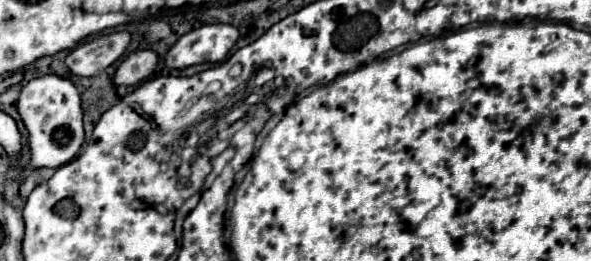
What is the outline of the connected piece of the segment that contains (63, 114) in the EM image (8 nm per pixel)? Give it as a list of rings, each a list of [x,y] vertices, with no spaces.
[[[43,75],[31,79],[19,95],[17,109],[27,131],[29,131],[29,149],[31,149],[31,165],[33,167],[61,167],[69,163],[81,149],[85,133],[83,133],[83,111],[79,91],[69,81],[57,75]]]

